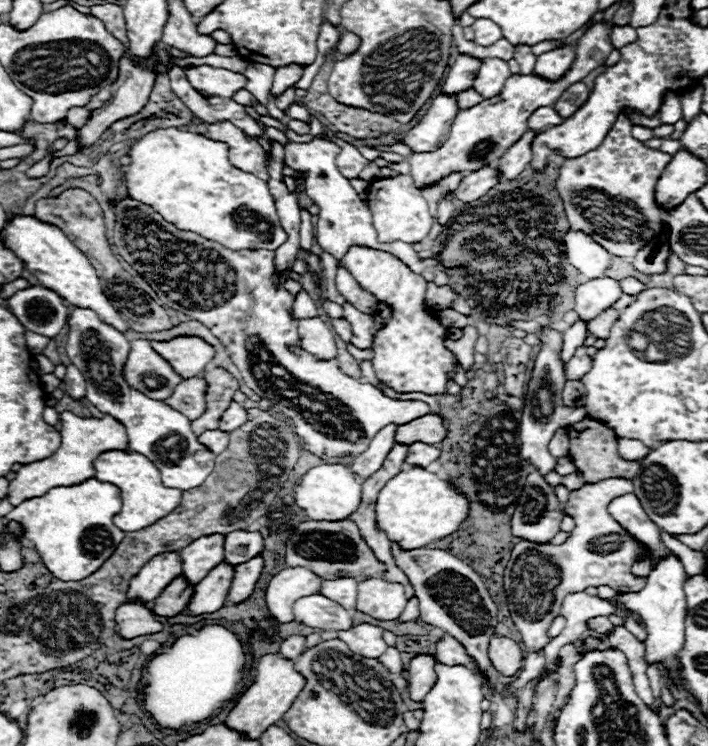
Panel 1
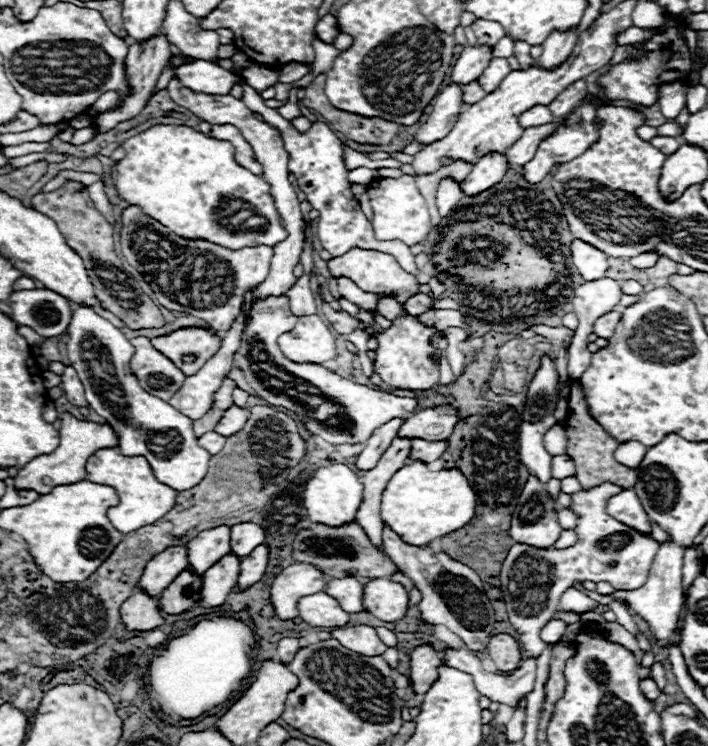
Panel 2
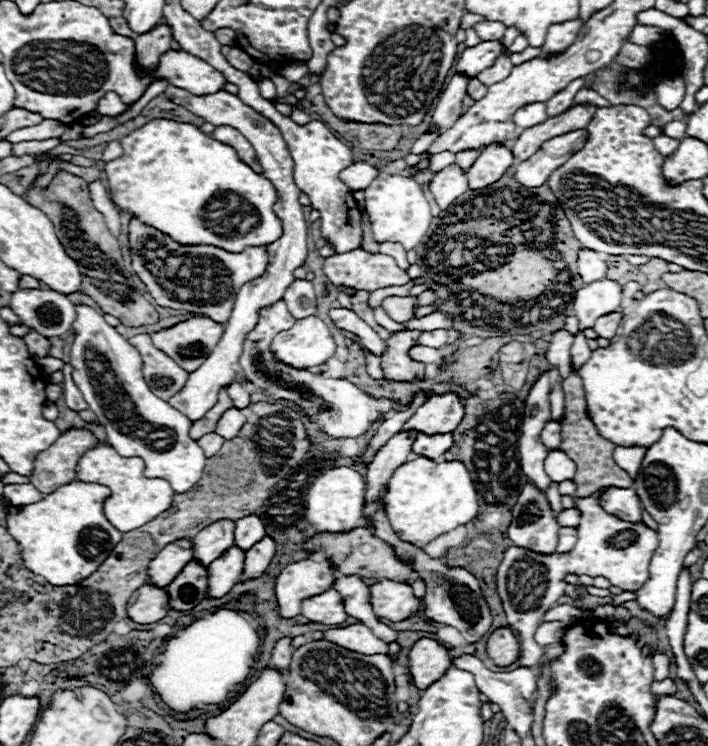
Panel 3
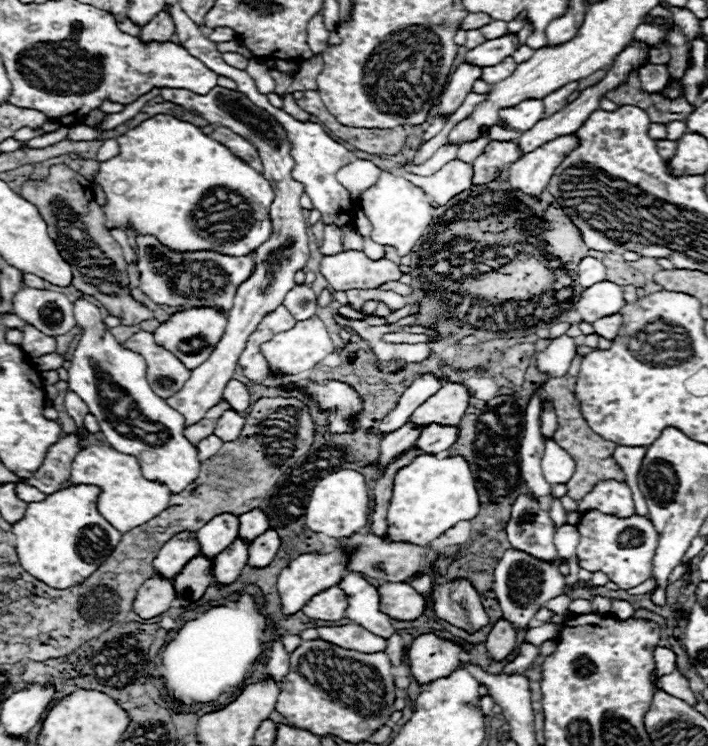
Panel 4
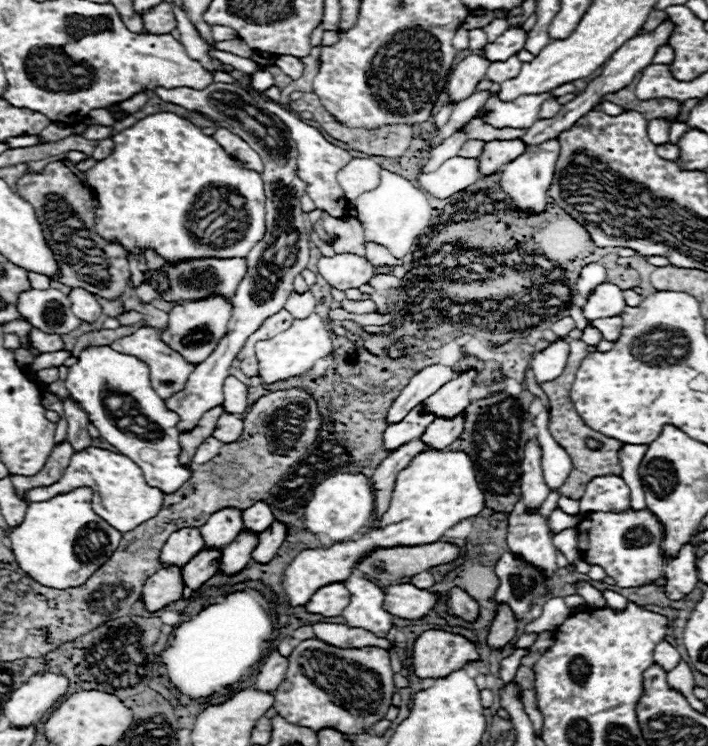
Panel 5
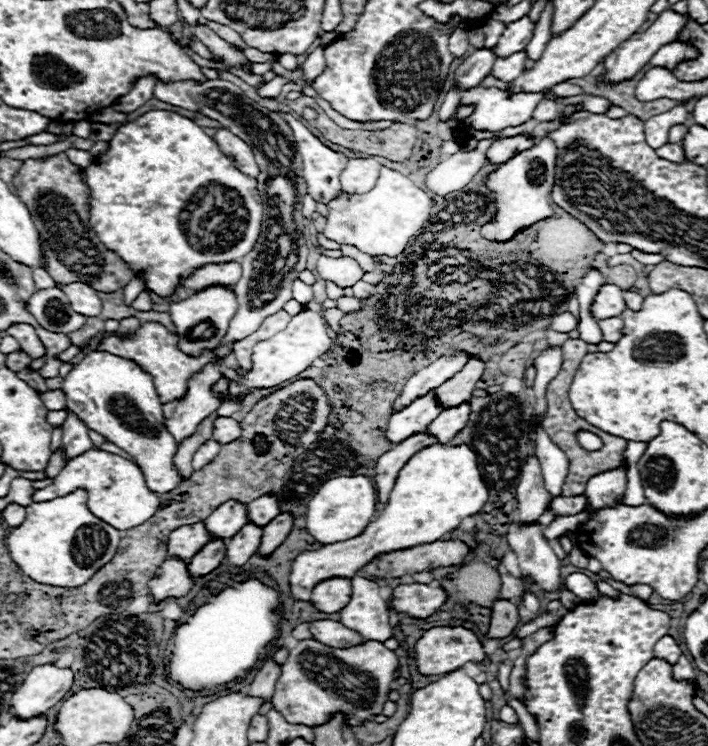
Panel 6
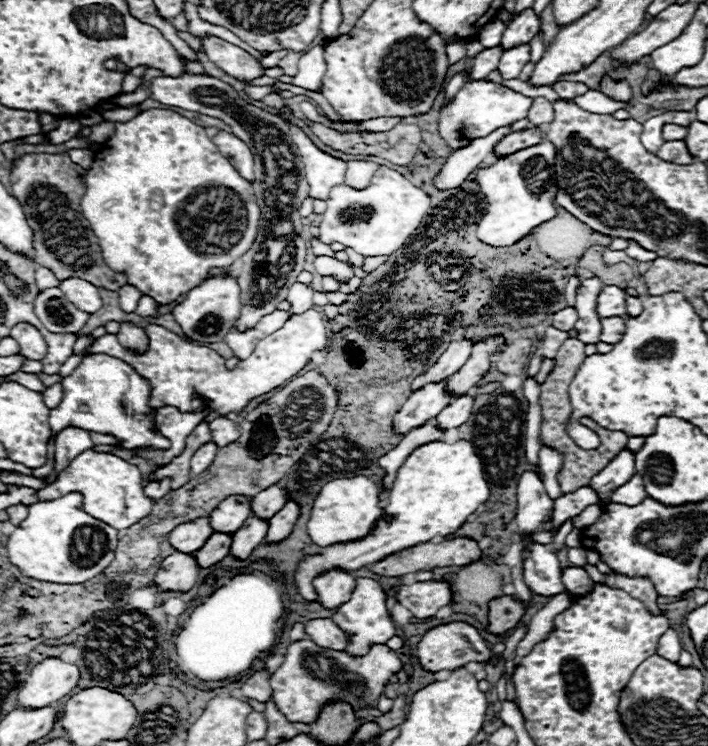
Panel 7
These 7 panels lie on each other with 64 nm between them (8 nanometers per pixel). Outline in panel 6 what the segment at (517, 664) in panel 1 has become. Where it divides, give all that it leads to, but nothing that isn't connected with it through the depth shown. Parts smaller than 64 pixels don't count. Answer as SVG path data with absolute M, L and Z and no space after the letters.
M496 600L492 604L488 638L506 638L518 626L518 608L508 600Z

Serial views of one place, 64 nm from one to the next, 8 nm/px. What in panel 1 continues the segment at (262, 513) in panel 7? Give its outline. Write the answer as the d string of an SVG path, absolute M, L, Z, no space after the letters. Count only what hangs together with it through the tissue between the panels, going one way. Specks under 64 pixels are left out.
M232 532L226 536L224 540L224 562L228 562L230 566L238 566L240 562L248 562L252 560L256 554L262 552L264 540L260 536L260 532Z

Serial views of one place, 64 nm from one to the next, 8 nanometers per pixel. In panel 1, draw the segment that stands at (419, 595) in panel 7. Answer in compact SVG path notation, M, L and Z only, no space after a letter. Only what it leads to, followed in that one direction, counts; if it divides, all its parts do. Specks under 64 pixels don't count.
M368 578L358 582L356 610L376 620L394 620L406 606L404 588L400 584L386 582L384 578Z

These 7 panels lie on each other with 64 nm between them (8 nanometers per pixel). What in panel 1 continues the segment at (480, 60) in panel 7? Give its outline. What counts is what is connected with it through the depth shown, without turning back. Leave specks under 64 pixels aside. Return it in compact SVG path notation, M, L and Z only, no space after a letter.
M436 96L422 120L400 138L400 144L410 146L412 152L436 150L436 146L442 146L448 140L452 118L456 118L456 114L456 96Z

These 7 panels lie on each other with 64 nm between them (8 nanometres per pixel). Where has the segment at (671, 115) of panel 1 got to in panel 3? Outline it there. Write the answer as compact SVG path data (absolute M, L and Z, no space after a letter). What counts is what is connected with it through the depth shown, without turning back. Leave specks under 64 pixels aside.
M670 76L666 80L662 80L656 88L654 88L658 102L666 108L666 110L674 110L682 104L684 94L686 94L686 84L682 80L682 76Z

